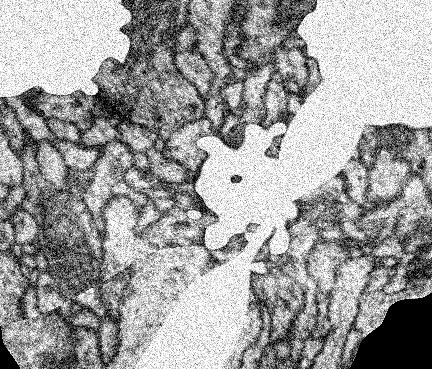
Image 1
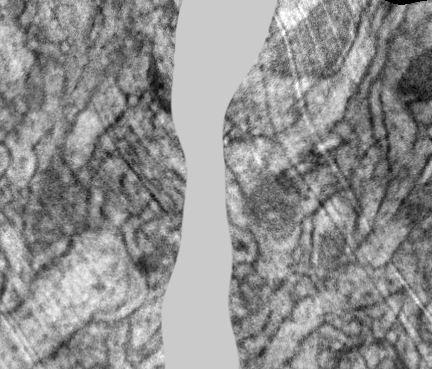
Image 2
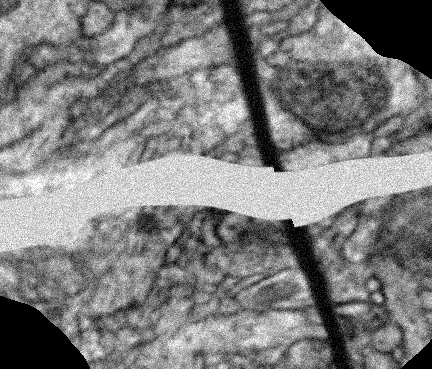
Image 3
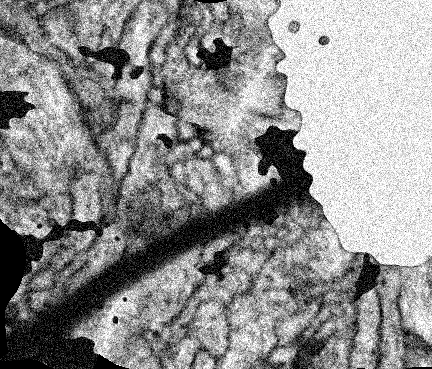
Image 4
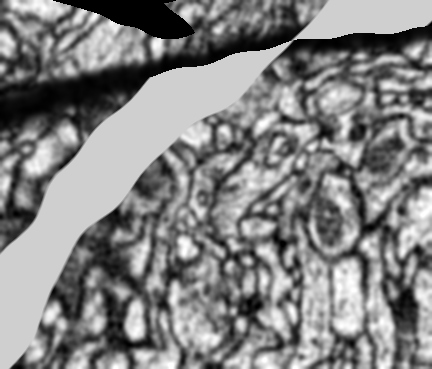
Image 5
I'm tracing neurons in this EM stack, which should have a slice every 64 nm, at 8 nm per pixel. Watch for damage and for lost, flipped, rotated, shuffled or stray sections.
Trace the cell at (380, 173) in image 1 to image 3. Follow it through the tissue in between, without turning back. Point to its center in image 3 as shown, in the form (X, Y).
(284, 327)

